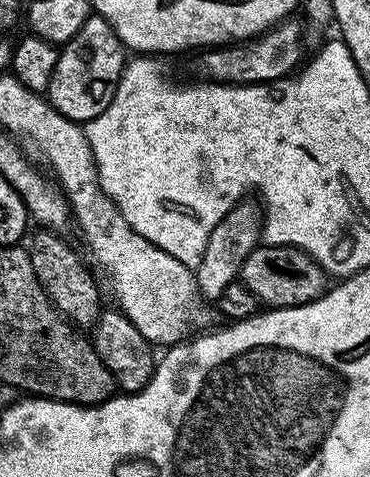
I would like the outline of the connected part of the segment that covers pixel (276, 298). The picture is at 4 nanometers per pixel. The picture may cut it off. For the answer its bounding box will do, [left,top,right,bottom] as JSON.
[239,244,330,307]

